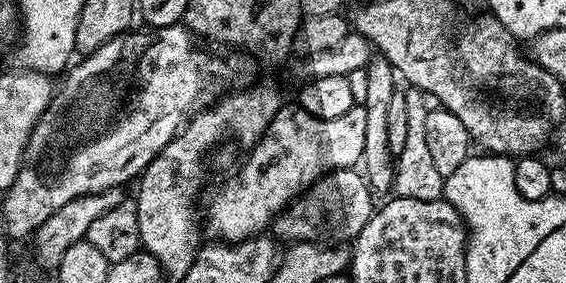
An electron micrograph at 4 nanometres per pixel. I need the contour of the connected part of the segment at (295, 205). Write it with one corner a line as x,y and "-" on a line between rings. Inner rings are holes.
360,169
333,170
323,175
304,194
293,199
279,215
279,224
271,230
272,237
285,244
294,242
320,242
333,244
337,238
356,239
357,233
371,220
375,209
375,196
365,183

